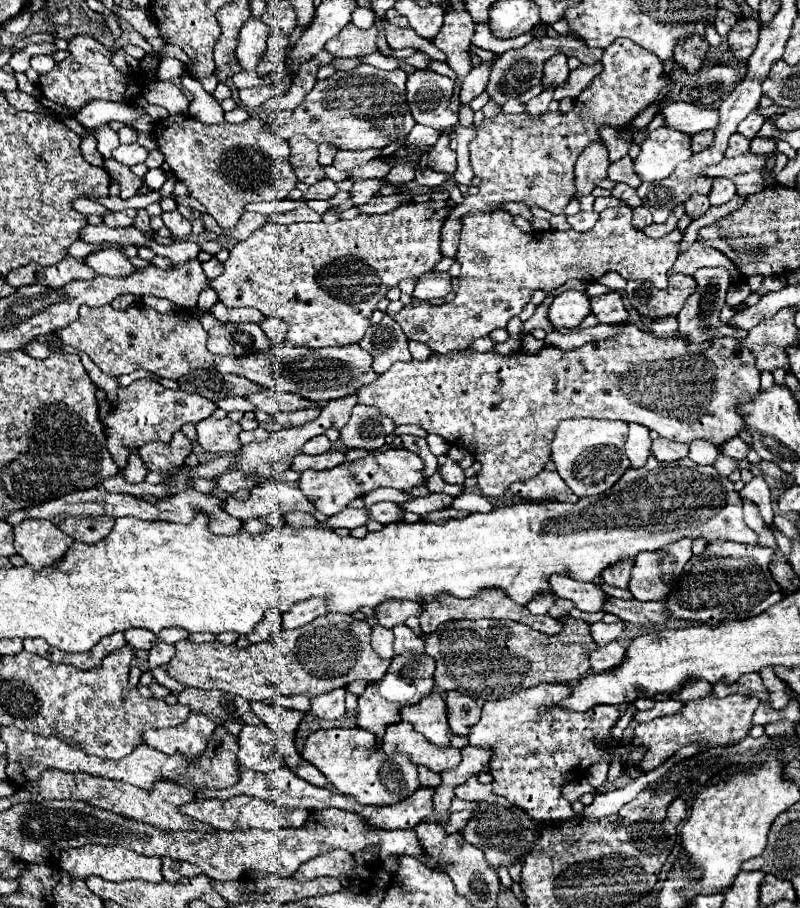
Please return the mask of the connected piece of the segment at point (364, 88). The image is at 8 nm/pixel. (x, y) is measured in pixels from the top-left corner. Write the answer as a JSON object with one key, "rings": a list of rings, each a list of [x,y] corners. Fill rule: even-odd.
{"rings":[[[359,64],[351,72],[337,70],[329,80],[323,80],[307,94],[303,104],[285,120],[277,134],[283,138],[305,134],[317,144],[325,142],[345,150],[387,148],[399,138],[405,138],[415,126],[405,98],[405,82],[407,74],[401,68],[387,72]]]}

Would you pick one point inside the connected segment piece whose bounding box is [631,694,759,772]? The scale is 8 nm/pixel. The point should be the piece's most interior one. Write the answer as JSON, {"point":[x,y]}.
{"point":[710,721]}

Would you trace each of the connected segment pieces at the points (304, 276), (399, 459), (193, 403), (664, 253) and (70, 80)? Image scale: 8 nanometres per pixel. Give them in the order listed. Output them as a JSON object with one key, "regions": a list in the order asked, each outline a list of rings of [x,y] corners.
{"regions":[[[[445,202],[405,204],[381,216],[359,214],[353,220],[337,220],[335,224],[273,224],[253,232],[247,240],[237,242],[225,262],[225,272],[211,280],[219,302],[229,308],[253,306],[263,316],[275,316],[289,324],[287,342],[307,348],[349,346],[357,344],[369,328],[369,318],[385,292],[397,286],[407,276],[421,276],[431,272],[443,258],[439,250],[439,232],[451,206]]],[[[395,448],[395,450],[385,450],[377,456],[369,454],[365,458],[353,460],[353,462],[345,462],[337,468],[329,468],[329,470],[305,470],[301,474],[301,490],[305,492],[305,496],[309,498],[309,502],[323,512],[325,516],[333,516],[337,512],[341,512],[343,508],[349,506],[351,500],[365,496],[367,492],[379,488],[379,486],[389,486],[389,488],[397,488],[397,490],[411,490],[417,484],[423,484],[423,460],[405,450],[405,448]]],[[[143,378],[143,380],[135,380],[127,388],[119,388],[115,408],[111,406],[107,416],[99,416],[99,422],[105,428],[107,448],[111,452],[113,462],[117,464],[119,470],[123,470],[127,466],[127,458],[131,452],[145,446],[147,442],[169,444],[173,434],[179,432],[183,424],[187,424],[187,422],[197,424],[199,420],[211,416],[215,412],[215,408],[217,408],[215,402],[211,402],[199,394],[189,394],[183,390],[169,390],[169,388],[161,386],[159,382]]],[[[617,206],[607,208],[599,214],[597,224],[589,232],[559,232],[559,230],[547,230],[547,232],[521,232],[513,224],[513,216],[503,210],[491,210],[491,212],[471,212],[461,218],[461,242],[457,252],[457,262],[461,264],[459,274],[459,290],[457,296],[441,306],[421,302],[417,306],[405,306],[401,312],[393,316],[393,320],[403,328],[405,336],[409,340],[417,340],[427,344],[433,352],[445,354],[451,350],[465,350],[473,340],[487,336],[495,328],[505,328],[507,322],[513,316],[519,316],[525,304],[531,300],[533,290],[545,290],[551,292],[559,286],[563,286],[571,278],[579,278],[585,282],[599,280],[607,272],[617,272],[625,280],[651,280],[659,282],[667,278],[669,268],[679,256],[679,244],[683,240],[683,232],[673,230],[671,234],[663,238],[649,238],[631,222],[631,208],[629,206]]],[[[89,34],[73,36],[69,40],[67,52],[69,52],[69,56],[63,62],[55,64],[55,68],[51,72],[39,76],[37,86],[47,100],[63,104],[71,110],[79,110],[83,104],[87,104],[93,98],[131,104],[141,94],[141,86],[135,82],[135,78],[129,74],[121,74],[111,64],[111,52],[105,46],[101,46],[93,36],[89,36]]]]}

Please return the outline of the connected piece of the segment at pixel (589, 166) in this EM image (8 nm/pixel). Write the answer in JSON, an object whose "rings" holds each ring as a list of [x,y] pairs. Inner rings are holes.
{"rings":[[[601,142],[589,144],[581,152],[581,156],[577,160],[577,168],[575,168],[575,174],[577,174],[577,198],[591,194],[593,188],[595,188],[595,180],[607,178],[609,164],[611,164],[609,162],[609,152],[607,152],[605,144],[601,144]]]}

